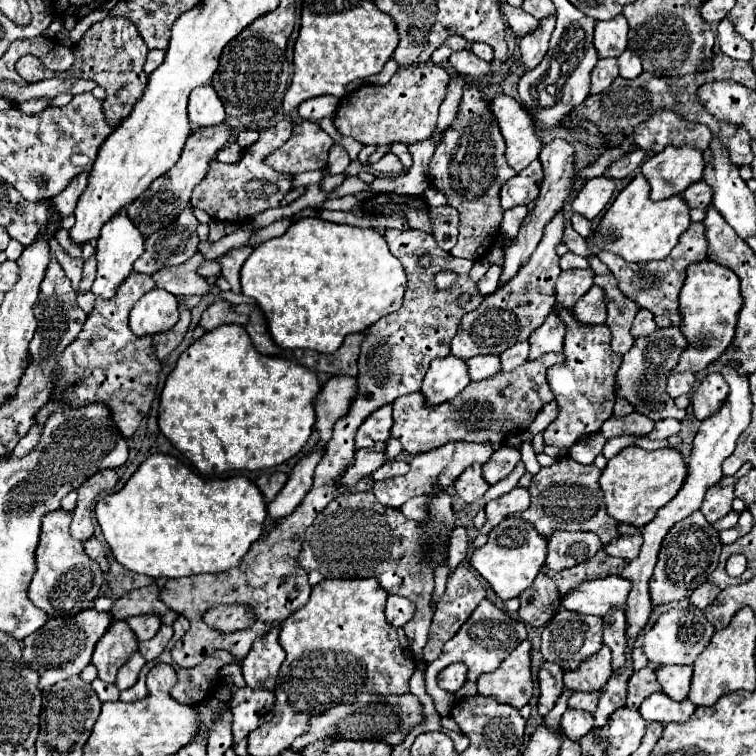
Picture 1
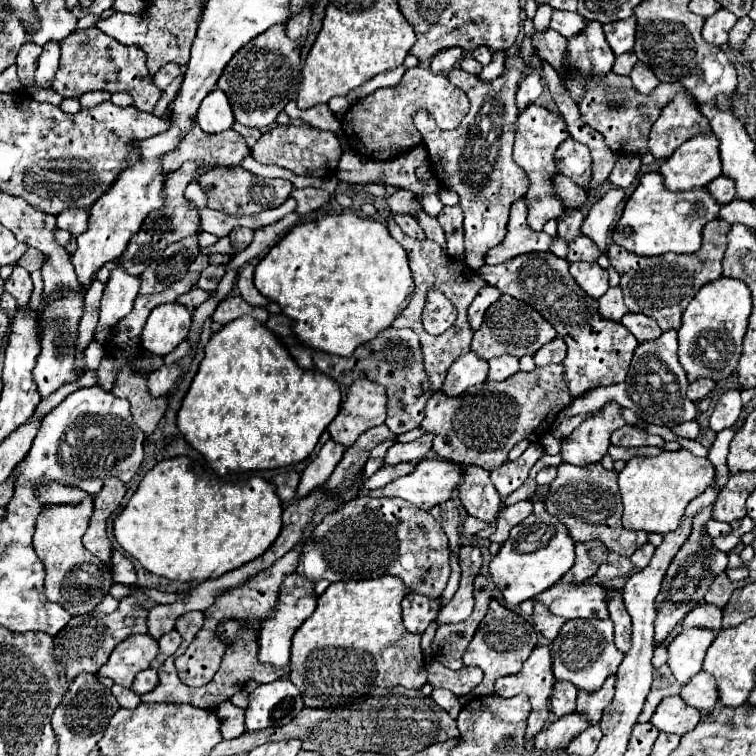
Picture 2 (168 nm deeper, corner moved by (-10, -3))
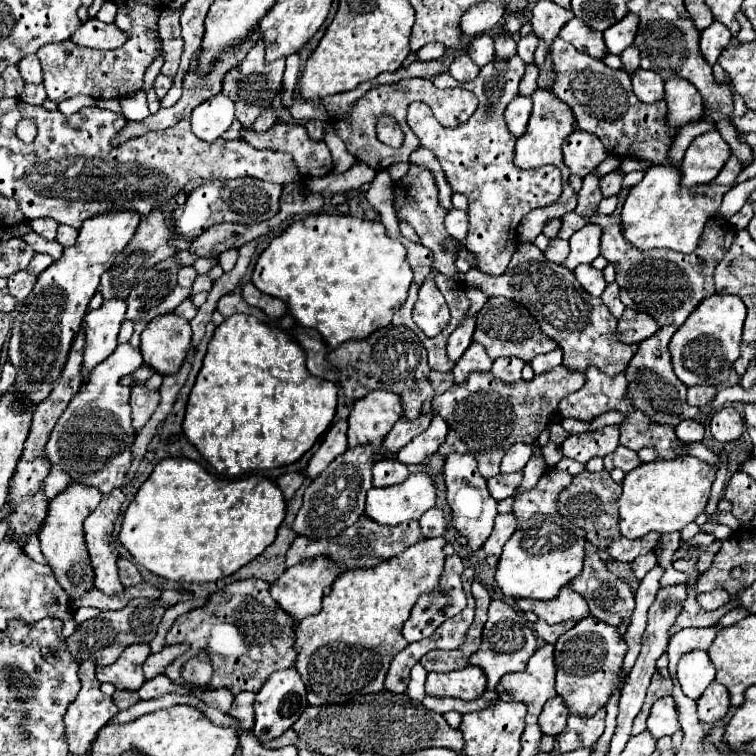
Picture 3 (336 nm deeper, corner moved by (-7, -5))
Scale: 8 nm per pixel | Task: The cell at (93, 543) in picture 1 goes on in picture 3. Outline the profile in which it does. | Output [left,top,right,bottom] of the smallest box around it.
[119,559,143,587]

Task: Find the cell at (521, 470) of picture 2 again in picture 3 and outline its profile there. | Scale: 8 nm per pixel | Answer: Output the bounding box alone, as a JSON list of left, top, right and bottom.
[487,473,523,501]

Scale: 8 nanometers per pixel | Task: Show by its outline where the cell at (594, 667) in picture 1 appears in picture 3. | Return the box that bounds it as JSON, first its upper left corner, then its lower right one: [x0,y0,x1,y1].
[557,709,605,753]

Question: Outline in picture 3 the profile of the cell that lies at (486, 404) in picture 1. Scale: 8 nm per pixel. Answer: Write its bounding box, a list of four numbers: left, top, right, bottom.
[433,365,585,479]

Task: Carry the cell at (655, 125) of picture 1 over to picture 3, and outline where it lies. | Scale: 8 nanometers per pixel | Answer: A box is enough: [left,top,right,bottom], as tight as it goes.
[665,79,703,129]

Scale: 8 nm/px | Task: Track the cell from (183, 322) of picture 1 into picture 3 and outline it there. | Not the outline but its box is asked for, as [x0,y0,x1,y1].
[131,385,159,433]

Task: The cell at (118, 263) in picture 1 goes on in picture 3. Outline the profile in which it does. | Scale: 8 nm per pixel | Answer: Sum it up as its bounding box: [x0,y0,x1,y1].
[81,299,127,385]

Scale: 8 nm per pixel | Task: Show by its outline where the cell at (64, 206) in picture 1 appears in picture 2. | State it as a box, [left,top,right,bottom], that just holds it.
[58,209,88,235]

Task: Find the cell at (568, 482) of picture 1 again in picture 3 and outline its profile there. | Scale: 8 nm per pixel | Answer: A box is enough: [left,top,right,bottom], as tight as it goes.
[559,469,661,561]

